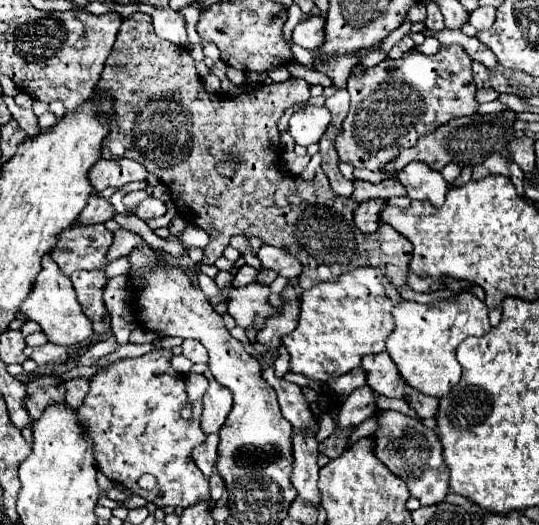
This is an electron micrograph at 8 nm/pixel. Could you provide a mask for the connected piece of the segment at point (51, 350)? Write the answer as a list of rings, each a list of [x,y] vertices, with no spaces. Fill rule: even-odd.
[[[53,343],[41,347],[25,347],[25,355],[33,359],[37,365],[45,363],[65,363],[67,361],[67,347],[59,347]]]

